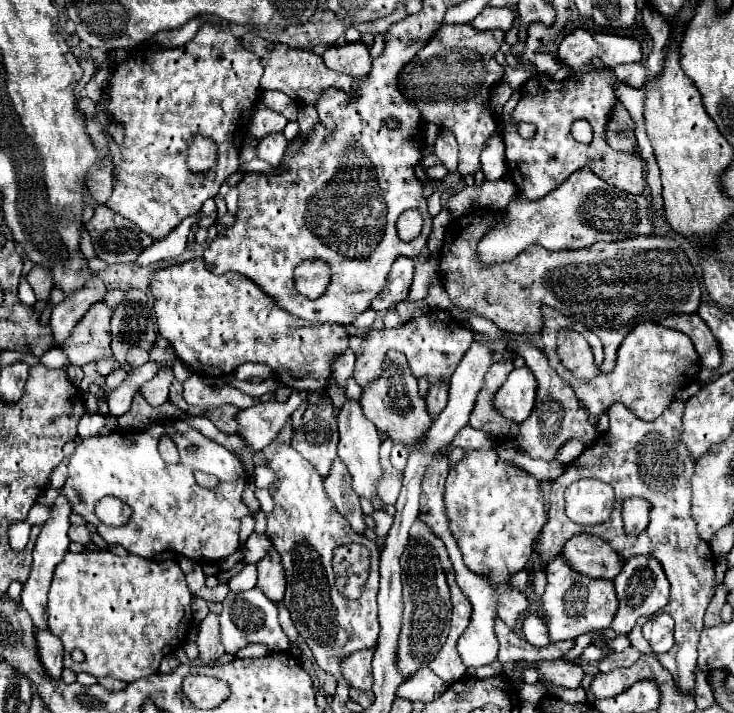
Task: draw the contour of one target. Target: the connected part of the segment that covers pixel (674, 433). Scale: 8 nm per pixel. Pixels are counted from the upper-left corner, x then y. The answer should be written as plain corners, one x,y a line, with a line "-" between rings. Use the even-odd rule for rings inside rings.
674,401
658,419
642,421
634,413
630,413
622,403
614,403
608,409
610,415
610,431
600,435
594,445
586,447
584,453
566,465
566,473
552,481
550,491
550,509
548,523
542,527
538,553
544,565
554,559
562,545
578,533
594,533
604,541
610,541
622,559
634,555
652,555
660,561
666,571
666,577
672,585
670,603
662,609
674,621
674,637
676,643
672,651
658,655
658,661
674,675
676,683
682,691
694,693
694,669
696,669
696,647
700,633
704,629
704,611
714,595
714,557
710,545
702,541
696,533
696,523
690,515
690,477
694,473
694,461
690,459
688,449
680,441
682,431
682,415
684,401
-
592,477
604,483
610,483
616,493
616,505
610,519
602,525
578,525
572,523
565,513
564,492
572,481
-
626,497
644,497
652,503
652,523
640,535
628,535
622,527
622,501

